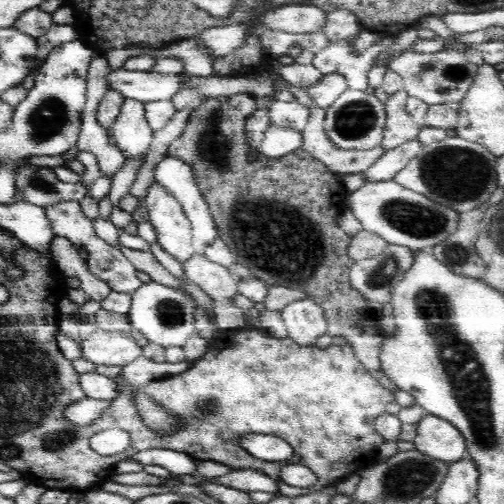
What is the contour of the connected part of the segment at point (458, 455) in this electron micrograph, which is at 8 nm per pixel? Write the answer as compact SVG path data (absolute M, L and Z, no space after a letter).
M432 414L424 415L417 422L417 435L413 445L425 456L448 465L456 464L467 456L468 446L460 429Z

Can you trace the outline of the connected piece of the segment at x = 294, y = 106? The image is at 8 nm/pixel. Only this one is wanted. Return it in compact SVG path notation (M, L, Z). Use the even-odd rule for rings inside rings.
M267 96L255 97L255 100L257 104L270 103L269 110L266 111L268 120L272 124L304 130L309 117L309 108L300 101L296 99L292 99L290 102L267 100Z

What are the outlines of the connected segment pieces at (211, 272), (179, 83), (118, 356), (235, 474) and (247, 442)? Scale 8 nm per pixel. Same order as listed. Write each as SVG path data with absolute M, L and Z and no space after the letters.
M196 253L185 264L181 264L181 266L185 271L185 276L192 280L194 284L200 286L213 300L213 311L218 329L227 330L247 327L244 309L240 309L238 306L234 305L232 301L234 294L238 292L238 289L236 289L237 280L232 278L232 274L230 274L228 268L220 264L215 264L208 260L208 258Z
M164 57L154 62L148 72L129 71L122 67L108 75L108 89L118 91L124 98L141 100L143 103L168 100L180 92L186 84L182 61Z
M95 330L88 338L81 342L82 354L95 365L124 366L132 360L143 356L142 347L131 336L120 332L105 332Z
M231 470L223 476L212 477L213 482L244 492L261 490L262 492L279 492L276 480L257 470Z
M248 434L248 436L240 438L240 442L236 442L236 444L242 444L242 448L255 458L268 460L269 462L286 461L293 456L292 446L290 446L286 440L282 440L282 438L278 438L278 436L272 436L272 434Z

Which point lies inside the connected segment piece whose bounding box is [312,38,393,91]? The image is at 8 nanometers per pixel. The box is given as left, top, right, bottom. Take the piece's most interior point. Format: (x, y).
(338, 56)

